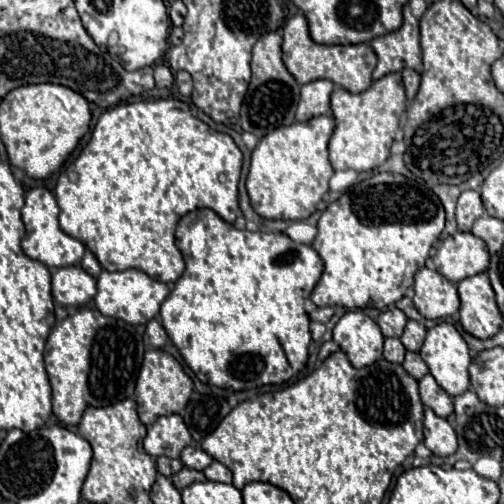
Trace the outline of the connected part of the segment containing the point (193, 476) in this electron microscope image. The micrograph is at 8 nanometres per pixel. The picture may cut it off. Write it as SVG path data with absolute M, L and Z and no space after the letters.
M182 468L178 474L172 476L172 482L174 482L174 486L176 486L178 490L182 490L182 488L186 488L188 484L198 482L198 480L204 480L204 478L202 478L200 472L196 472L196 470L192 470L192 468Z

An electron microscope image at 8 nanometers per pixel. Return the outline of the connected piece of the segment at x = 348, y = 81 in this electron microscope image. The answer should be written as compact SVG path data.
M302 14L292 16L284 24L284 66L296 78L298 84L308 84L318 78L328 78L348 92L364 92L372 84L372 72L376 68L376 52L370 44L346 44L346 46L322 46L310 38L308 22Z

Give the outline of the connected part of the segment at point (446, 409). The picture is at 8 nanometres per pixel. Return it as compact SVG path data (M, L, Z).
M426 374L420 380L420 398L422 398L422 404L432 408L440 418L446 418L454 412L452 398L436 384L432 374Z

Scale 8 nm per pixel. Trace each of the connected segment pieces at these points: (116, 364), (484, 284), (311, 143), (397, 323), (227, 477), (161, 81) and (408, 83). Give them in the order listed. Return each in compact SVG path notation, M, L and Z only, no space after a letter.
M78 308L72 316L64 318L52 328L44 350L56 418L68 426L76 426L84 408L108 406L132 398L142 356L142 336L124 320L104 316L94 308Z
M482 272L482 274L476 274L476 276L470 276L462 282L458 282L458 296L460 296L460 324L462 328L476 336L476 338L492 338L500 326L502 326L502 316L500 316L500 310L496 306L496 294L492 292L492 286L488 284L488 274Z
M330 114L316 116L308 122L276 128L266 134L252 152L246 188L250 204L262 218L270 220L304 220L316 212L318 202L328 192L334 168L328 160L328 140L336 128Z
M390 306L388 310L380 312L380 316L378 316L376 322L378 322L378 326L380 326L380 330L382 330L384 336L396 336L396 338L400 338L402 332L404 332L404 326L408 322L408 318L396 306Z
M216 460L204 470L204 474L206 474L208 480L214 480L214 482L232 482L232 472Z
M160 64L154 68L154 78L156 78L156 88L170 88L174 82L174 76L168 66Z
M404 68L402 70L402 82L404 82L404 88L406 88L408 100L412 102L418 88L420 88L420 74L416 70L412 70L412 68Z

